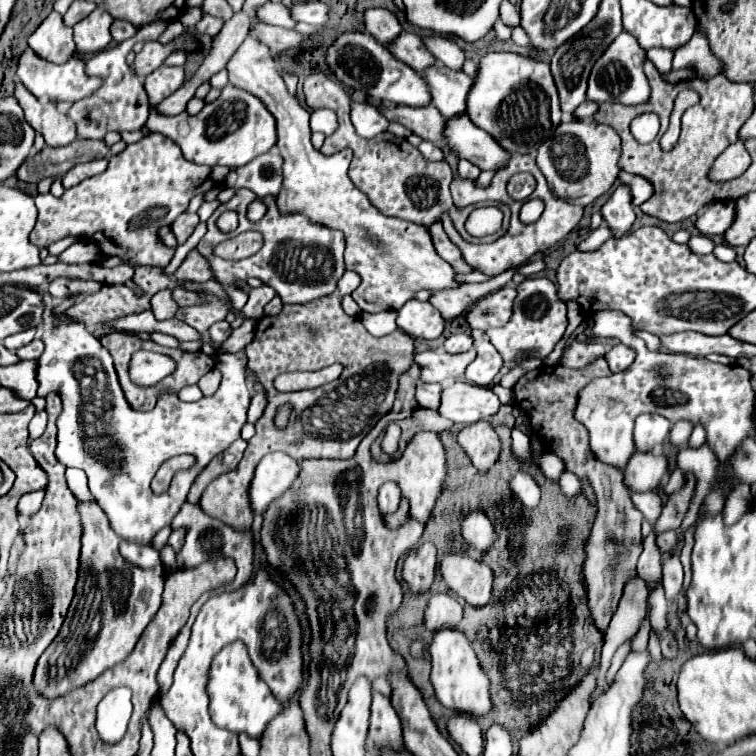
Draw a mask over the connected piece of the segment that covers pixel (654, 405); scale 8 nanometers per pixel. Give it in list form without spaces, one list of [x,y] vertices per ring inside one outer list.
[[[647,348],[647,352],[637,352],[635,362],[625,372],[613,374],[609,378],[597,378],[591,384],[587,384],[587,388],[579,396],[575,418],[589,430],[591,450],[595,452],[595,456],[603,464],[615,466],[619,470],[625,470],[625,464],[635,450],[633,422],[639,414],[657,412],[657,414],[663,414],[665,418],[669,418],[671,422],[677,422],[677,420],[689,420],[693,424],[701,422],[707,430],[707,444],[713,448],[713,452],[717,454],[717,458],[721,462],[719,480],[717,480],[717,484],[719,484],[725,476],[723,462],[735,452],[735,448],[743,442],[743,438],[747,434],[753,436],[753,432],[755,432],[755,422],[753,422],[755,392],[753,392],[749,380],[751,380],[751,374],[741,366],[725,366],[725,364],[709,362],[707,358],[679,356],[679,354],[671,354],[671,352],[651,352]]]

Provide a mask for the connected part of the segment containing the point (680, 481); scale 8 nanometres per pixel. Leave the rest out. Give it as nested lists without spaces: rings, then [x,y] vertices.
[[[677,468],[675,472],[671,472],[671,476],[669,476],[669,482],[667,482],[667,486],[663,486],[663,490],[665,490],[667,494],[673,494],[673,492],[681,490],[683,486],[685,486],[685,472]]]

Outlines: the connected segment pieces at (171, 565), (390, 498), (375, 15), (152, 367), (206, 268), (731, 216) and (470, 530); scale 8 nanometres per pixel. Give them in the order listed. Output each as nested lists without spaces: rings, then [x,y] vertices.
[[[163,546],[161,548],[161,560],[163,560],[163,566],[167,572],[173,572],[177,570],[177,562],[175,562],[175,552],[171,546]]]
[[[385,482],[379,488],[379,512],[383,516],[393,514],[393,512],[397,512],[399,502],[401,502],[401,490],[399,490],[399,486],[395,482]]]
[[[371,8],[365,12],[365,28],[367,32],[379,40],[379,44],[391,44],[401,32],[401,24],[397,16],[385,8]]]
[[[135,352],[131,358],[131,380],[139,386],[153,386],[175,370],[175,362],[169,356],[153,352]]]
[[[191,250],[187,254],[187,258],[183,260],[183,264],[179,266],[179,270],[173,276],[175,280],[199,280],[199,282],[207,282],[213,278],[211,266],[207,262],[207,258],[203,258],[197,250]]]
[[[721,200],[705,208],[697,218],[697,228],[705,236],[721,236],[735,222],[735,200]]]
[[[467,516],[461,524],[461,536],[479,552],[485,552],[495,542],[495,530],[491,520],[485,516]]]

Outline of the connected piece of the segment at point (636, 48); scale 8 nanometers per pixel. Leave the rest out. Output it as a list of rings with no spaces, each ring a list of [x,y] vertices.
[[[621,32],[613,44],[603,52],[603,56],[595,62],[591,76],[589,76],[589,90],[587,98],[595,102],[619,102],[626,106],[634,106],[649,100],[650,86],[643,66],[647,60],[645,48],[639,46],[639,42],[629,34]]]

